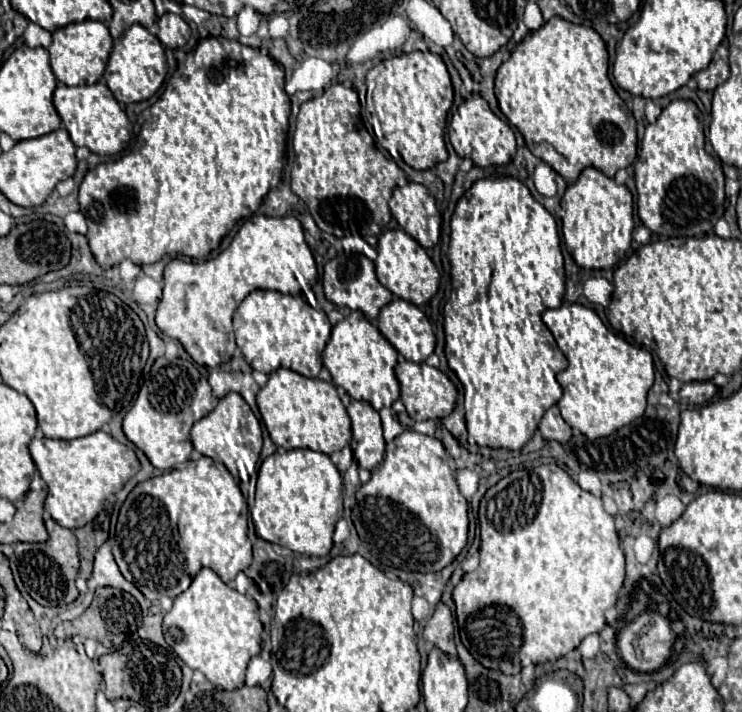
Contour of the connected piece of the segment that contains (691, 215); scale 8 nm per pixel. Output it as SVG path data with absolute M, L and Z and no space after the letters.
M692 100L670 102L654 124L646 126L642 150L634 166L634 180L638 188L638 216L656 234L666 236L700 236L714 228L724 214L724 174L722 166L704 148L704 130L700 110Z

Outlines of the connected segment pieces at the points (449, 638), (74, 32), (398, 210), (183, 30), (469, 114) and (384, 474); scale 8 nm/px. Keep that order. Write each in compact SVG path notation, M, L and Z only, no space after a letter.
M438 602L434 616L426 622L424 628L424 640L438 646L440 650L446 650L446 654L456 652L454 644L454 624L452 624L452 612L444 602Z
M96 20L68 24L56 30L52 38L54 42L48 48L48 52L50 52L50 66L58 82L66 86L82 86L82 84L96 84L102 78L110 50L112 50L112 36L106 24L96 22Z
M408 182L404 188L396 188L390 198L390 210L392 216L398 220L400 228L406 230L414 240L418 240L424 248L432 248L440 238L440 212L436 208L436 202L426 186Z
M168 12L158 20L158 26L160 26L158 38L170 50L182 48L190 38L190 26L186 24L186 20L182 16L176 16L176 14Z
M472 94L470 98L466 98L458 110L454 112L452 120L450 120L450 130L448 130L448 138L456 150L458 156L462 158L470 158L476 166L480 168L488 168L488 166L502 166L508 164L514 154L516 154L516 138L514 138L514 130L510 128L508 122L500 120L488 106L488 102L480 96L480 94Z
M410 430L388 442L382 464L356 492L352 520L362 546L382 566L406 572L446 568L468 542L468 500L458 490L442 442Z

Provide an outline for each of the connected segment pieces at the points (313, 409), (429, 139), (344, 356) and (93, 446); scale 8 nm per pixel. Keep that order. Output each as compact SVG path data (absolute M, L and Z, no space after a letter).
M278 368L270 374L268 384L258 392L258 408L262 420L270 432L276 446L290 448L310 448L324 454L332 454L350 446L352 430L350 418L344 404L338 398L334 384L322 382L318 378L304 378L288 368Z
M410 52L382 60L367 73L365 83L367 92L366 105L362 110L362 122L365 128L366 121L371 124L377 142L394 158L393 161L399 168L405 173L406 166L412 166L414 170L430 170L438 162L444 162L448 158L444 144L444 128L447 125L448 110L452 106L454 92L450 74L438 54Z
M360 310L352 312L332 328L332 336L322 354L322 362L330 370L334 384L342 386L354 400L370 402L376 410L382 406L390 408L394 400L400 398L400 384L394 376L396 358L396 348L380 334L376 326L364 318Z
M104 430L74 440L40 438L30 442L34 464L48 484L48 498L44 510L64 528L80 528L92 522L104 506L104 500L122 490L122 486L140 470L140 462L128 446L114 440Z

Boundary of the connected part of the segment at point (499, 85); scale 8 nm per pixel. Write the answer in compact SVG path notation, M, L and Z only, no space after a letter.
M560 16L550 18L540 30L522 40L510 60L502 62L496 72L496 98L500 110L512 126L516 126L534 156L550 164L568 184L574 184L580 172L588 166L598 168L606 176L626 168L636 158L636 120L624 100L616 94L609 71L606 44L594 28L572 24Z

